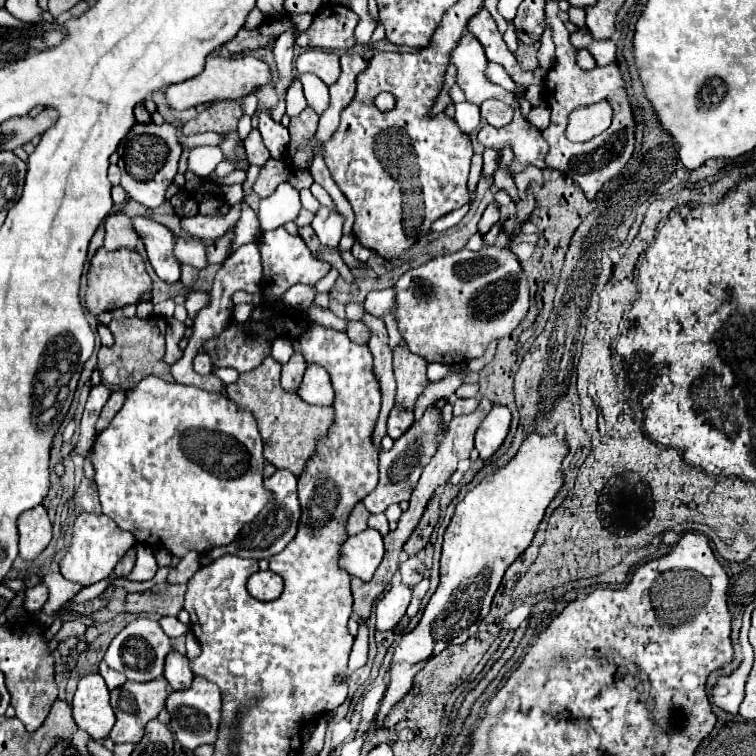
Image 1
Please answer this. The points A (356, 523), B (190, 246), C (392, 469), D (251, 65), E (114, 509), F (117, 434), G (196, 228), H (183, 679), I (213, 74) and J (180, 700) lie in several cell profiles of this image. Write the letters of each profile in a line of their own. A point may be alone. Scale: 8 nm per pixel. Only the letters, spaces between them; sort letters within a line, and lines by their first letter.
A
B
C
D I
E F
G
H
J

